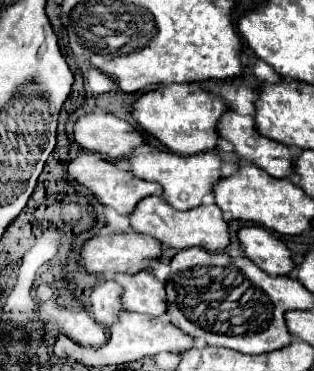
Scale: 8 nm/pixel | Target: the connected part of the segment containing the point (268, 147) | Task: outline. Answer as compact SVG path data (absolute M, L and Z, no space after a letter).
M228 111L218 123L218 133L236 147L236 153L242 159L254 161L272 177L288 179L294 175L294 157L290 147L258 135L252 117L242 117L234 111Z

